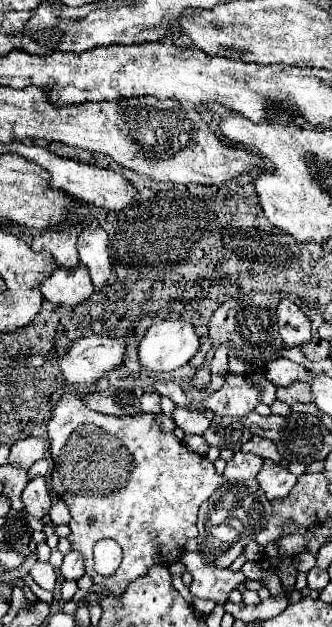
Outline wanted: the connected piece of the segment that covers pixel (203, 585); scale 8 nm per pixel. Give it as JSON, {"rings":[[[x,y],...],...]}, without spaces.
{"rings":[[[184,552],[180,560],[186,566],[186,570],[194,576],[190,592],[196,598],[210,598],[214,602],[224,604],[228,600],[230,590],[238,588],[238,584],[246,580],[242,572],[220,570],[210,564],[204,564],[198,552]]]}

